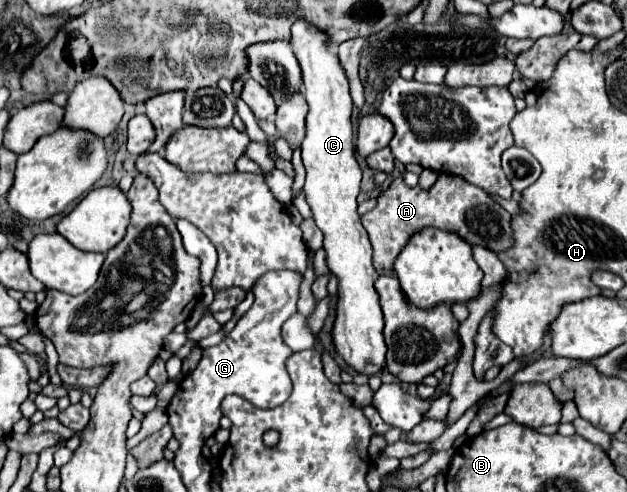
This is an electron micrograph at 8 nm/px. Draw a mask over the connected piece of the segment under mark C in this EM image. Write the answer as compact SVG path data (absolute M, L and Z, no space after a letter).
M296 20L292 24L292 52L302 68L302 86L304 96L308 102L308 116L306 116L306 138L302 142L302 160L306 166L306 202L312 208L316 226L324 232L324 248L326 248L326 262L332 274L340 278L338 288L338 308L336 308L336 322L332 330L332 338L336 344L338 354L346 360L346 364L358 372L358 378L366 382L366 378L378 374L384 368L384 334L382 334L382 310L378 304L378 292L374 288L374 282L378 278L374 266L372 266L372 244L368 240L368 234L364 232L364 226L360 224L360 216L356 212L356 196L360 192L360 180L362 170L356 162L354 152L354 132L352 132L352 98L348 90L348 80L344 74L344 68L340 66L340 58L334 50L328 48L328 36L306 20Z

